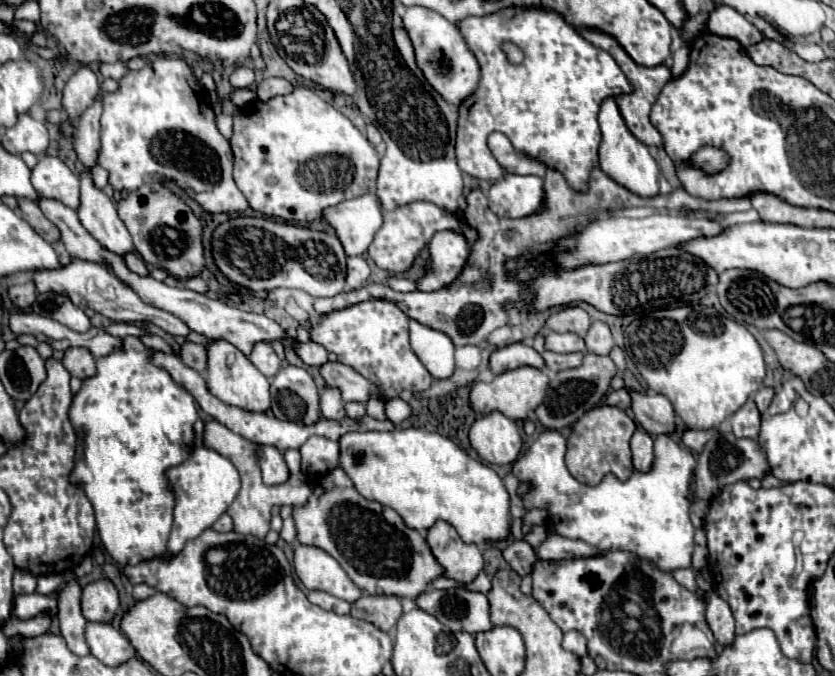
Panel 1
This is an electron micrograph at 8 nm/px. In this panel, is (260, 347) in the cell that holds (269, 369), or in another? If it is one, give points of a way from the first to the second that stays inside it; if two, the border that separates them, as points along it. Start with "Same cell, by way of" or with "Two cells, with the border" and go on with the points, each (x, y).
Same cell, by way of (267, 369)

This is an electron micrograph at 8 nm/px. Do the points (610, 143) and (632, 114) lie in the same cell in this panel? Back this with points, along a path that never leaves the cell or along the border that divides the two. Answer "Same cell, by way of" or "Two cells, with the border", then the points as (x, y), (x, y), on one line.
Two cells, with the border (614, 97), (619, 107), (619, 112), (631, 134), (648, 146)

